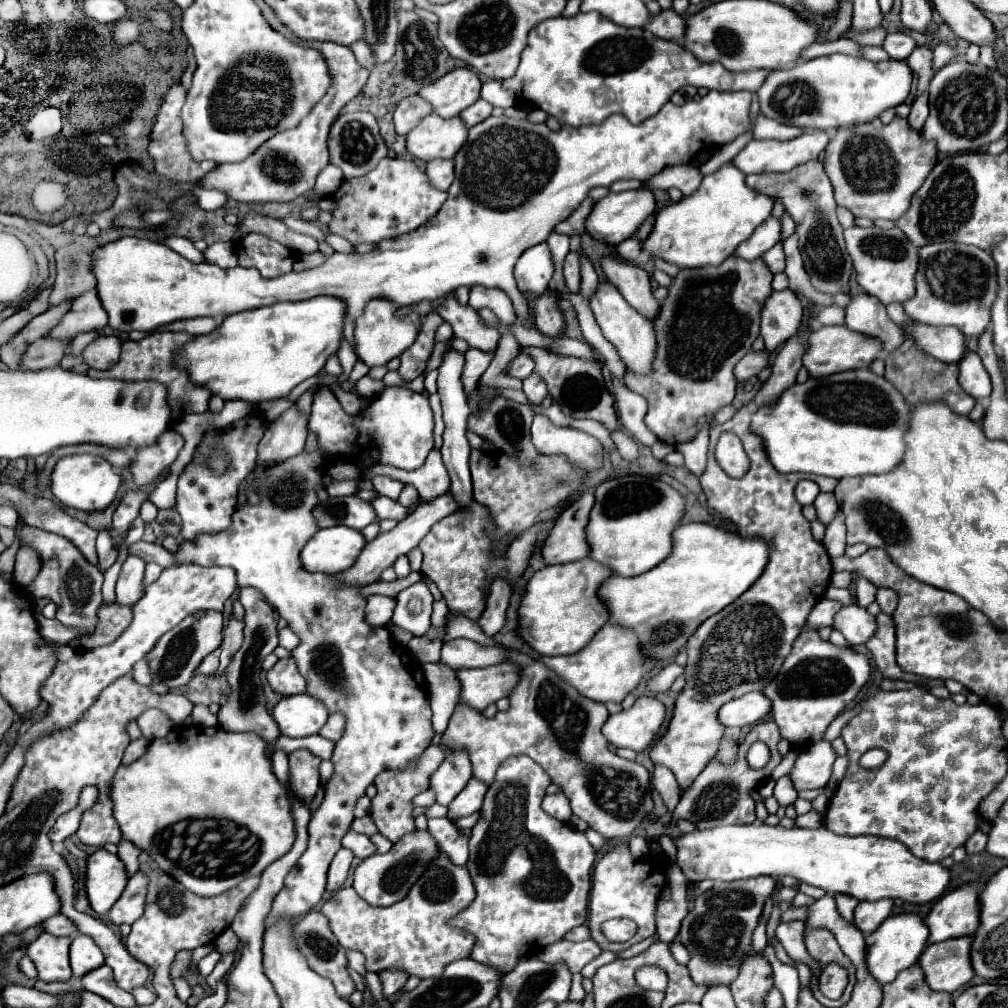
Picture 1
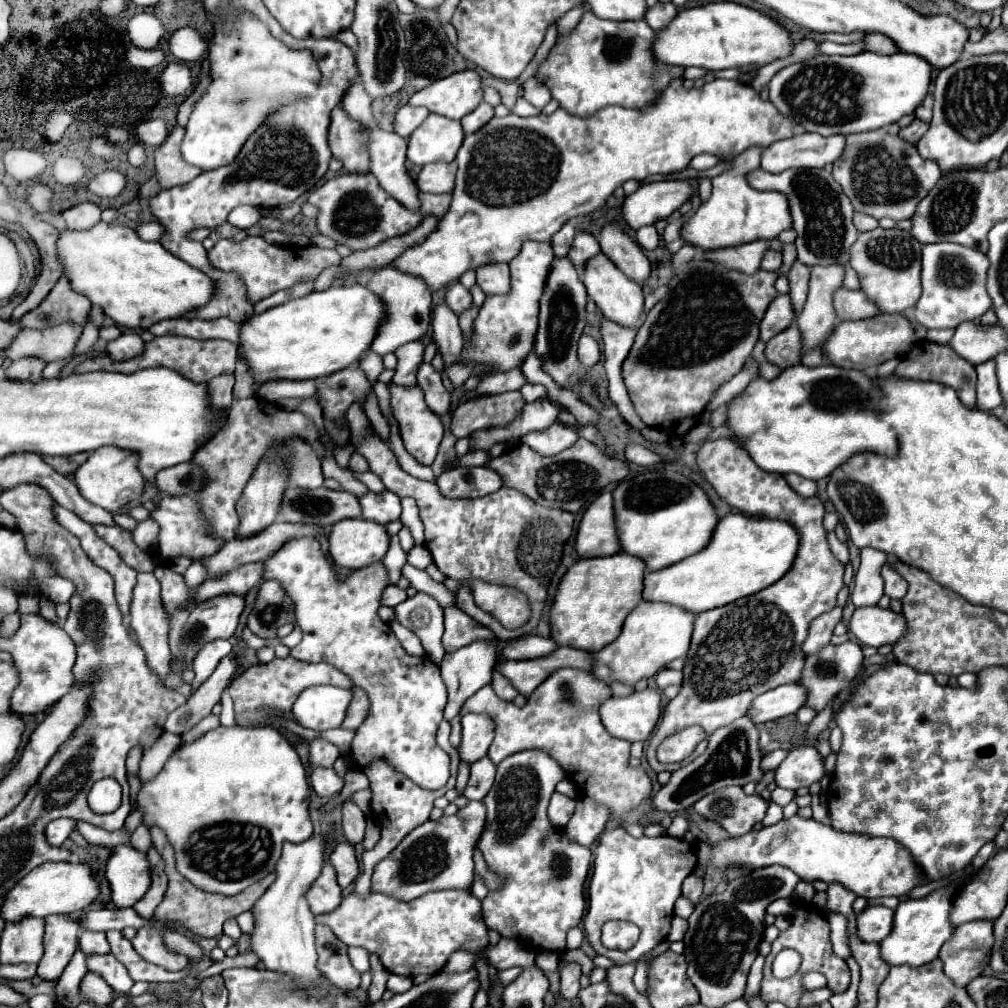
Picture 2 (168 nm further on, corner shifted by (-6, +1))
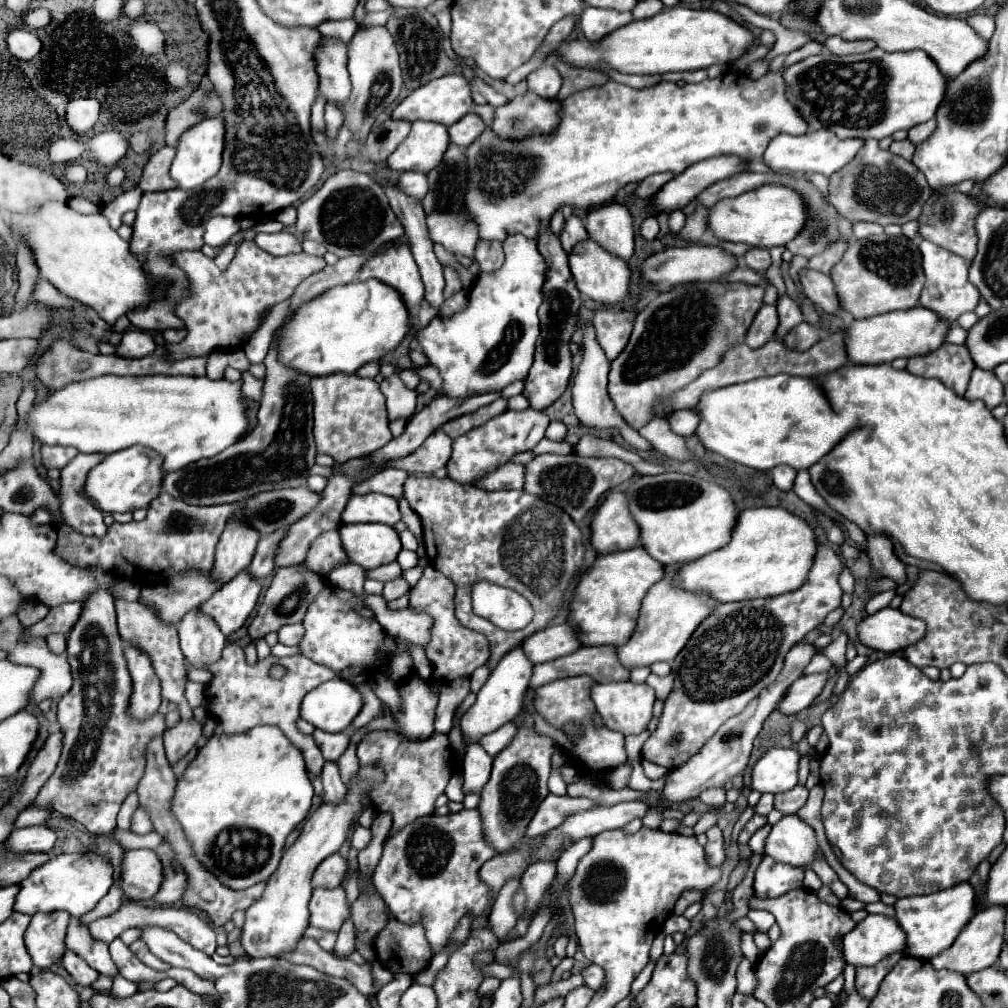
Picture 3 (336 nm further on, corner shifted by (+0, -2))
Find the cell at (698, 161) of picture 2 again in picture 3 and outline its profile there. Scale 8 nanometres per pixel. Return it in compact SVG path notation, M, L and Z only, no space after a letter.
M663 172L663 174L653 174L653 176L645 178L645 180L641 180L639 186L635 188L635 196L637 196L637 198L649 198L649 196L653 196L653 194L659 192L661 186L665 186L673 176L675 176L675 174L671 174L671 172Z

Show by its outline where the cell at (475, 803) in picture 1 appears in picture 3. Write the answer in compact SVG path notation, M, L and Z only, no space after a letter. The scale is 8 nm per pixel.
M467 746L467 754L463 760L463 794L479 794L489 780L493 758L479 746Z

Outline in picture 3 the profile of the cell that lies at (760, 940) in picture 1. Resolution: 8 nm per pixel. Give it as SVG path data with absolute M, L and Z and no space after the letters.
M743 958L739 964L739 970L737 970L737 992L743 996L753 996L755 988L757 988L755 964L749 962L747 958Z

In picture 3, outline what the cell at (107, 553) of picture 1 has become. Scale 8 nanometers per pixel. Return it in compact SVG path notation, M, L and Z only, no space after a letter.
M77 454L63 470L61 470L61 512L65 516L65 522L85 536L105 536L105 522L103 512L93 506L85 494L81 494L81 488L85 484L85 476L93 464L101 462L103 456L85 456Z

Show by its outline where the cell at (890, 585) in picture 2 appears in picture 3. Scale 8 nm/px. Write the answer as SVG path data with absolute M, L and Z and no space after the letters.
M875 534L867 536L867 544L867 556L873 570L877 570L885 578L891 578L897 586L903 586L907 580L905 564L901 564L901 560L897 560L897 556L893 554L891 540L883 534Z

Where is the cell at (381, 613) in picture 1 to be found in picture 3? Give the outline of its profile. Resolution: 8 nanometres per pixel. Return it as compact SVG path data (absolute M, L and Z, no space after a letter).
M401 578L401 580L391 580L391 582L387 582L387 584L385 584L383 598L385 598L387 602L391 602L391 600L401 598L401 596L403 596L403 594L407 594L407 592L409 592L409 586L407 586L405 578Z

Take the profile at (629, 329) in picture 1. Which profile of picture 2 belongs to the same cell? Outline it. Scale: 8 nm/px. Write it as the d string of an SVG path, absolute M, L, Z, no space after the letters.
M599 253L599 255L591 257L591 261L583 267L581 281L587 287L589 299L593 299L597 303L597 307L601 309L601 313L609 321L615 321L615 323L625 325L625 327L639 327L641 325L641 321L645 317L645 313L643 313L643 289L639 283L631 281L623 271L619 271L607 255Z

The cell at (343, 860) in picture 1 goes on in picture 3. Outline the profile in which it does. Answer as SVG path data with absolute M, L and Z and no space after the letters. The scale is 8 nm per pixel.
M331 854L325 858L313 876L313 886L321 888L337 888L347 876L347 860L341 854Z

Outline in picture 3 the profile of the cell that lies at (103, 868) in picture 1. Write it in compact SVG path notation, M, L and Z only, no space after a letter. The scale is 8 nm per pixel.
M127 850L121 860L121 888L129 900L149 900L161 884L161 862L153 850Z

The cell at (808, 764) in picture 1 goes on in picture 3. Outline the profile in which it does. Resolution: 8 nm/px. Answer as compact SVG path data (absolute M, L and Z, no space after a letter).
M771 748L755 764L751 774L751 788L763 792L787 792L797 786L801 754L793 748Z

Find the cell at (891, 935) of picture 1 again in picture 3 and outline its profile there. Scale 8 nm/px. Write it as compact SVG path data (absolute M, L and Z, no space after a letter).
M961 882L957 886L927 896L899 898L895 902L895 920L907 934L905 954L921 960L923 958L931 960L941 952L945 952L947 948L951 948L959 930L963 928L963 924L969 922L973 914L975 914L975 890L969 882Z

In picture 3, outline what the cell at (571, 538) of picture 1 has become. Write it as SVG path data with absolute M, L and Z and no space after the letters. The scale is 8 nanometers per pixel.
M609 492L593 514L591 546L597 554L611 554L639 546L639 528L629 516L623 492Z

